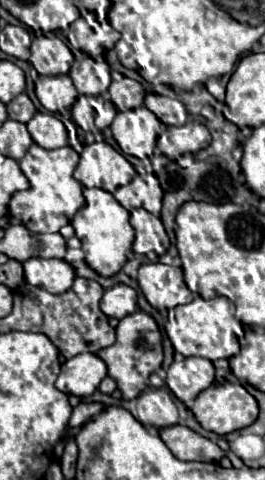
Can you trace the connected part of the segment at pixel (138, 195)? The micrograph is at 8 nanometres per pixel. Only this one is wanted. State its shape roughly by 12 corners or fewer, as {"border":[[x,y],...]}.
{"border":[[154,174],[136,176],[114,198],[160,216],[162,188]]}

